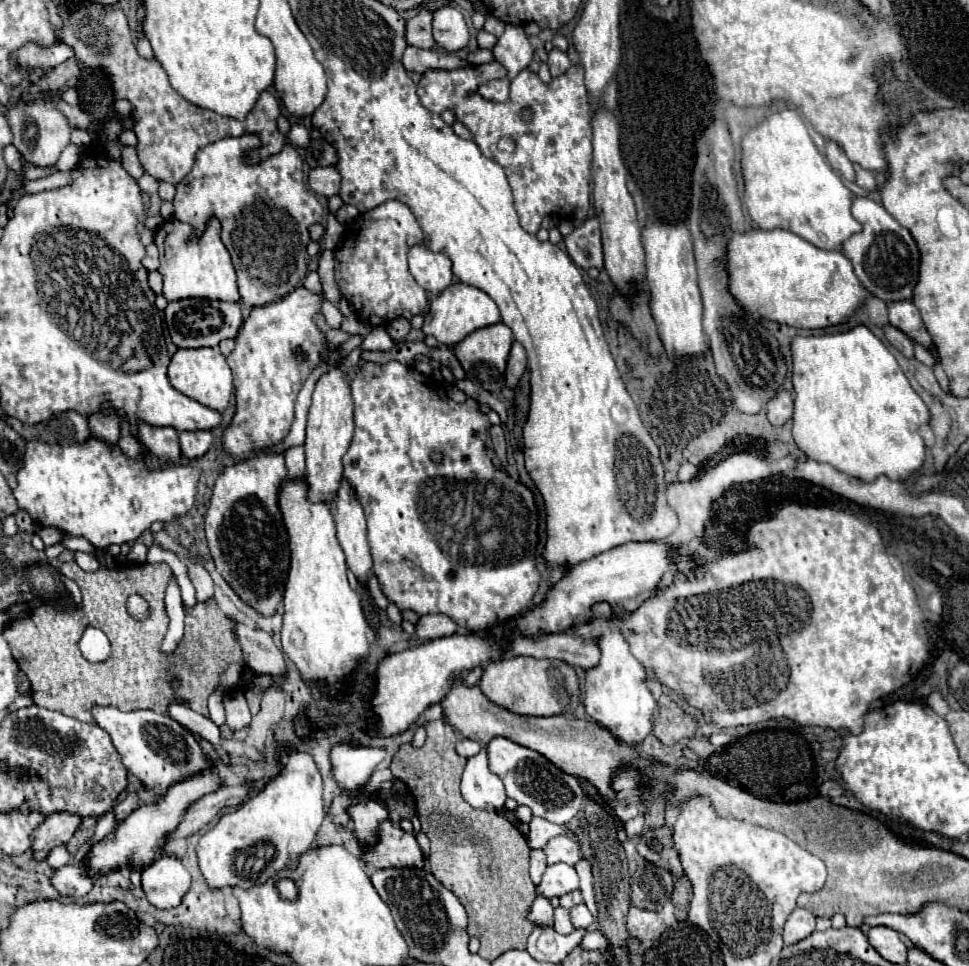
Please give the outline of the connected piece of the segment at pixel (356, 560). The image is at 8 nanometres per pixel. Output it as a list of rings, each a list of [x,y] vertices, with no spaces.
[[[343,480],[339,494],[333,502],[333,518],[337,526],[337,540],[347,556],[349,570],[357,576],[361,584],[367,584],[371,576],[373,558],[367,542],[365,514],[347,480]]]

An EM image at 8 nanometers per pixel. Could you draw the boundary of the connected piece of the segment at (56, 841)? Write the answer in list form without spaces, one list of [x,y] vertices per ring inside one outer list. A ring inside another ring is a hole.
[[[69,812],[49,814],[31,834],[31,850],[35,860],[45,860],[55,846],[65,846],[81,826],[81,816]]]

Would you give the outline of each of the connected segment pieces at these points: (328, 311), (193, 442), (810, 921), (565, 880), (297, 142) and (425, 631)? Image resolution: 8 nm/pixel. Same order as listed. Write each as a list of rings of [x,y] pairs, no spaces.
[[[323,300],[321,310],[323,310],[323,316],[325,316],[325,320],[327,320],[327,324],[329,324],[331,328],[335,328],[335,330],[341,328],[343,316],[341,316],[341,312],[337,310],[337,306],[333,306],[329,300]]]
[[[193,430],[193,432],[181,432],[181,452],[185,458],[199,458],[203,456],[211,444],[213,444],[213,434],[209,430]]]
[[[795,908],[785,922],[783,940],[787,946],[791,946],[791,944],[797,944],[799,940],[807,938],[813,930],[815,930],[815,916],[805,908]]]
[[[555,864],[547,866],[541,884],[537,886],[537,894],[543,894],[547,898],[563,896],[573,890],[579,890],[579,876],[573,866],[569,864]]]
[[[301,124],[291,126],[291,130],[287,132],[287,138],[289,138],[289,142],[291,142],[293,146],[301,146],[301,148],[309,146],[309,132],[307,132],[307,128],[303,128]]]
[[[427,614],[427,616],[419,618],[415,630],[417,630],[417,636],[421,640],[435,640],[435,638],[441,638],[441,636],[455,634],[457,624],[443,614]]]

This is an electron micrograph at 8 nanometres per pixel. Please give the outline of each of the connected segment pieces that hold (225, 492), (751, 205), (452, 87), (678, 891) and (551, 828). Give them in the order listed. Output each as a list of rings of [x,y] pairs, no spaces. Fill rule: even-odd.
[[[261,450],[253,458],[241,460],[221,472],[213,488],[209,510],[205,514],[207,544],[217,572],[227,580],[227,584],[235,590],[235,594],[261,616],[273,616],[275,612],[281,610],[285,584],[289,576],[289,562],[291,562],[289,534],[283,524],[283,516],[277,502],[283,482],[287,482],[287,468],[283,454],[265,454]]]
[[[787,108],[775,112],[769,118],[765,118],[757,128],[747,132],[747,136],[743,138],[741,164],[743,164],[743,178],[745,178],[745,204],[749,216],[761,230],[783,228],[823,250],[837,250],[849,236],[863,230],[863,226],[851,214],[851,202],[853,202],[851,190],[843,184],[839,174],[833,172],[827,160],[819,154],[817,146],[813,144],[807,132],[805,122],[795,110]]]
[[[481,64],[481,66],[469,66],[469,68],[459,68],[459,70],[427,70],[419,84],[417,84],[417,96],[421,104],[431,110],[455,110],[459,122],[463,122],[471,132],[473,140],[486,157],[491,157],[495,162],[499,162],[505,168],[505,174],[509,178],[509,184],[513,188],[513,198],[515,198],[515,210],[519,214],[521,226],[529,234],[537,234],[541,228],[541,220],[547,214],[553,212],[563,212],[571,218],[585,220],[587,212],[591,208],[591,154],[593,154],[593,144],[591,144],[591,106],[587,98],[587,90],[583,84],[583,68],[581,66],[571,66],[561,78],[553,78],[551,84],[543,84],[537,74],[531,70],[521,70],[513,80],[511,80],[511,98],[505,104],[499,102],[489,102],[481,96],[475,94],[475,90],[497,78],[505,78],[507,70],[497,64]],[[529,106],[533,110],[531,122],[523,122],[519,118],[519,112]],[[507,136],[515,142],[515,152],[507,154],[507,150],[499,150],[497,142]]]
[[[681,876],[681,878],[677,878],[675,890],[671,894],[671,902],[675,904],[675,916],[677,916],[677,920],[685,920],[687,918],[689,900],[691,900],[691,884],[689,884],[687,876]]]
[[[533,818],[529,826],[531,826],[531,832],[527,836],[527,842],[531,848],[543,848],[549,838],[569,832],[567,824],[551,824],[551,822],[545,822],[543,818]]]

